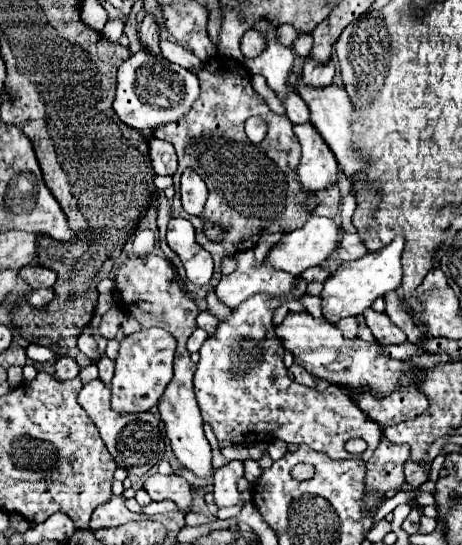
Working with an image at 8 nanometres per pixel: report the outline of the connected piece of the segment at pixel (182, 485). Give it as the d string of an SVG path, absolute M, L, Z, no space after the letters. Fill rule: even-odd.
M150 475L144 481L144 491L152 497L152 501L174 501L178 509L190 511L192 507L192 495L190 495L190 485L184 477L180 475Z

